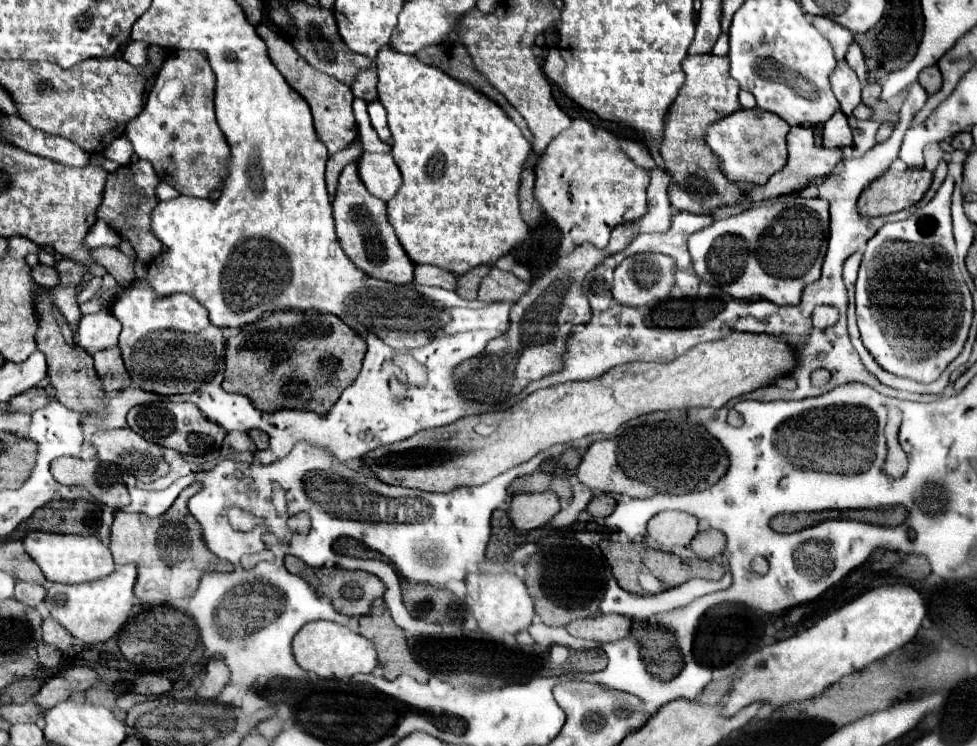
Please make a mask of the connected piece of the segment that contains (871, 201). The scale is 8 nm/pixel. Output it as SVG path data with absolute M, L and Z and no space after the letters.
M907 168L905 172L887 170L871 182L857 200L857 210L863 216L885 216L913 206L929 190L933 174L923 168Z

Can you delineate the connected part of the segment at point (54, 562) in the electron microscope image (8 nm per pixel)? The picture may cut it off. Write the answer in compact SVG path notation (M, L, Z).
M29 532L23 538L25 552L39 564L49 582L61 584L81 584L93 582L109 576L115 570L111 550L97 536L77 536L77 534L47 534L47 532Z

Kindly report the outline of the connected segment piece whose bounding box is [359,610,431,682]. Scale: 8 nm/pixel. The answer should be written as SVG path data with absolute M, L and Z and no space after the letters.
M387 610L359 618L359 634L375 644L377 660L387 680L395 680L399 674L409 674L417 682L431 678L431 674L413 660L403 630L395 626Z

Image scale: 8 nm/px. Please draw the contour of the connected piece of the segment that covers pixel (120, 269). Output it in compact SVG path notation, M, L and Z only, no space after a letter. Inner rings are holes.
M97 248L91 252L91 258L95 264L101 264L107 268L107 272L117 280L117 282L131 282L135 280L135 272L133 272L133 260L129 260L119 248Z

